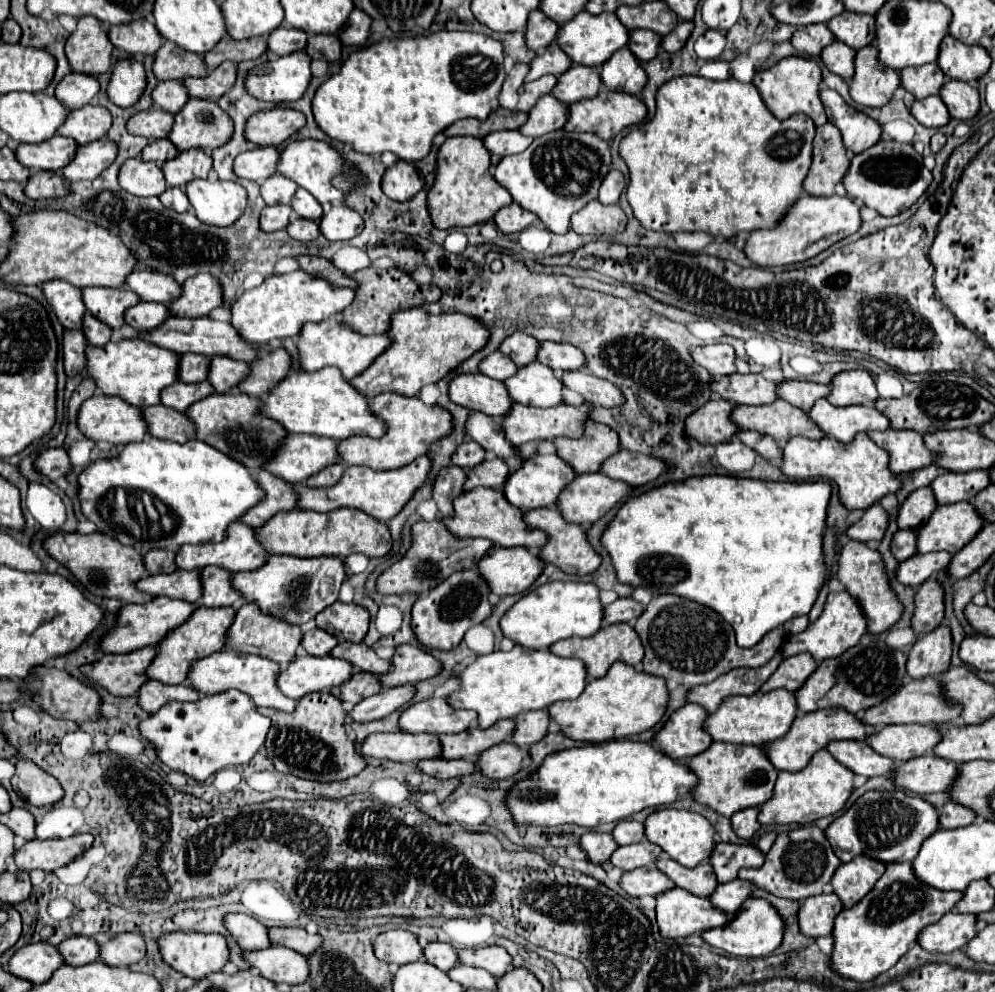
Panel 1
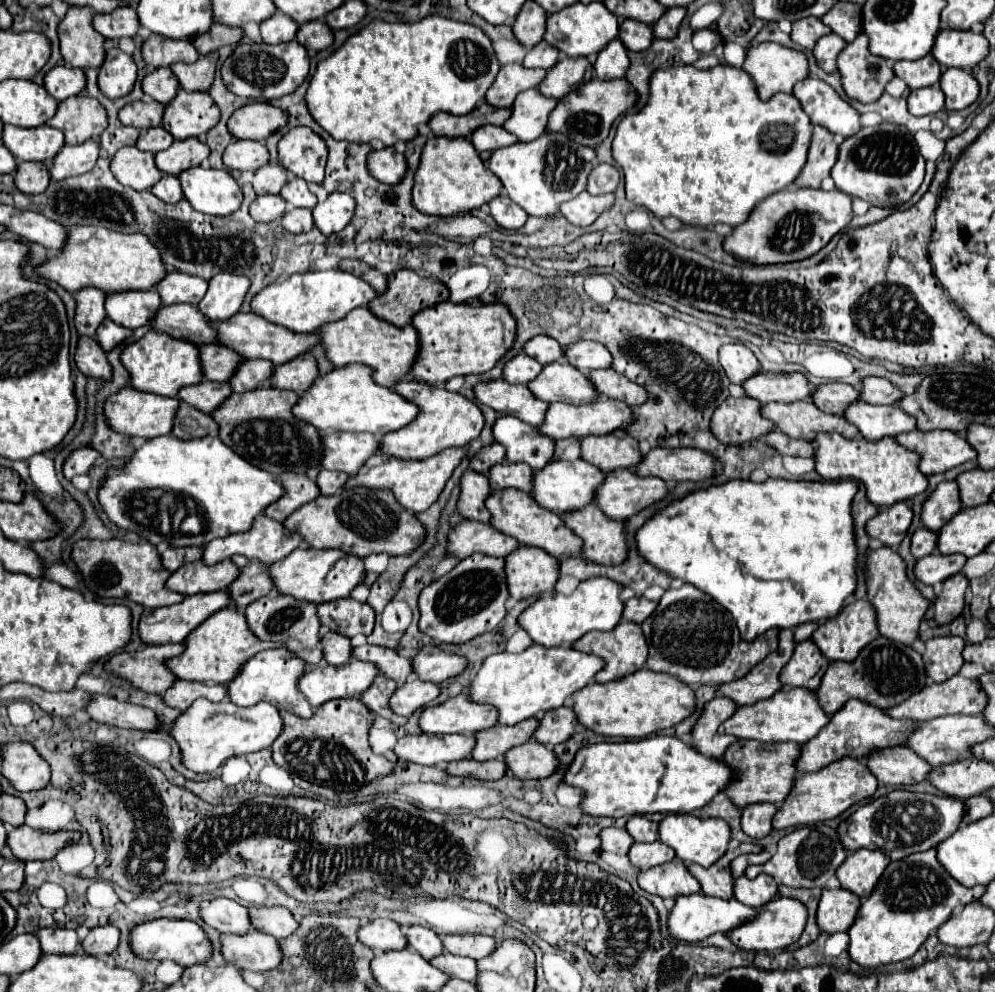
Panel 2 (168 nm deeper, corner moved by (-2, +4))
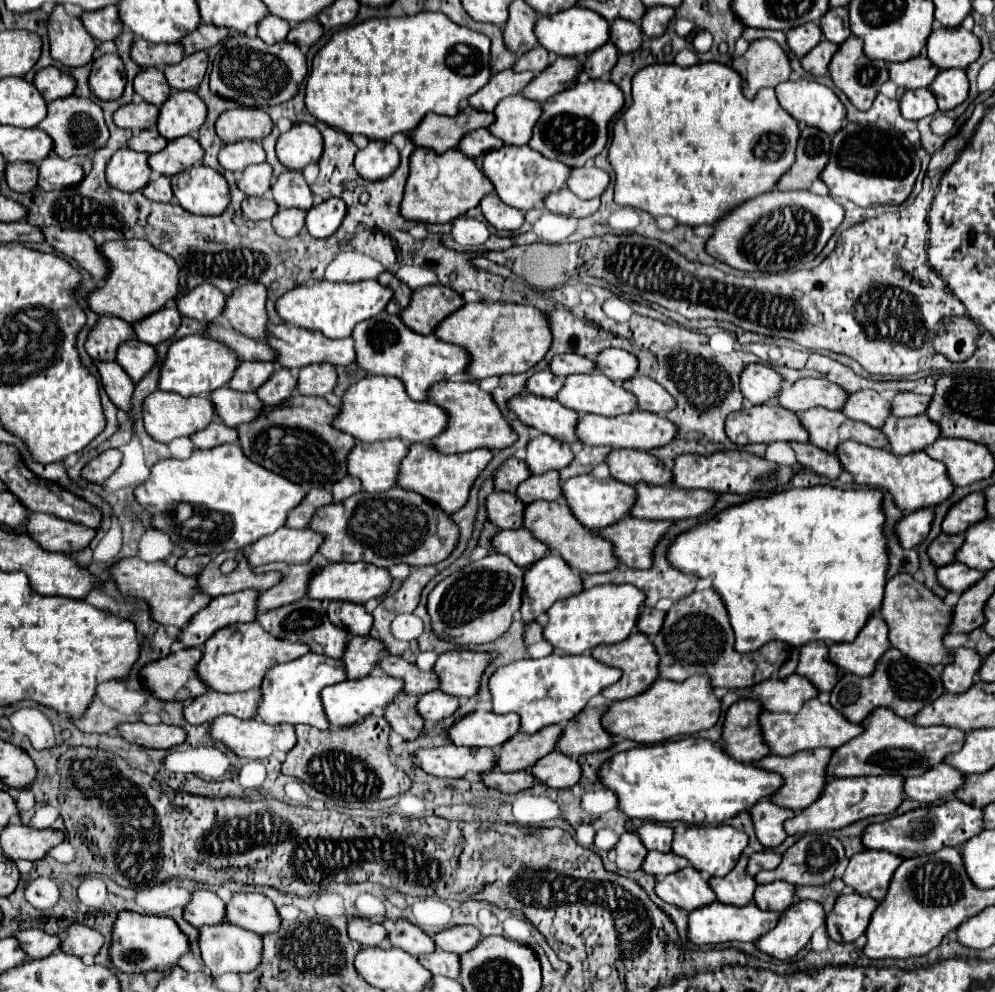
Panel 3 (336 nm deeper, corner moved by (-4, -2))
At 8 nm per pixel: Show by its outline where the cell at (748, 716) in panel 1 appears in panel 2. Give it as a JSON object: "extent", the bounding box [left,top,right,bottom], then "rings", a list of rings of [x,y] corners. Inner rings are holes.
{"extent":[721,688,829,744],"rings":[[[783,688],[773,698],[761,700],[753,706],[739,706],[737,712],[721,724],[723,734],[737,738],[749,738],[757,742],[797,742],[805,744],[829,724],[829,716],[823,712],[817,700],[817,692],[805,688]]]}

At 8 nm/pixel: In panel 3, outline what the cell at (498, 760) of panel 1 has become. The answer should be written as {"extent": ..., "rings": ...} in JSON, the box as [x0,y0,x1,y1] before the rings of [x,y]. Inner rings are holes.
{"extent":[531,752,581,788],"rings":[[[549,752],[531,768],[531,774],[551,788],[571,788],[581,778],[581,768],[577,760],[563,756],[561,752]]]}

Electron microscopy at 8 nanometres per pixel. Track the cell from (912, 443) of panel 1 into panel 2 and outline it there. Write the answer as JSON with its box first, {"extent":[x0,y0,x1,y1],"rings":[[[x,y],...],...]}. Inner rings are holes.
{"extent":[895,430,977,476],"rings":[[[913,430],[909,434],[899,434],[895,440],[901,446],[921,454],[919,470],[927,476],[947,472],[955,466],[961,466],[963,462],[977,458],[975,448],[961,434],[949,430]]]}

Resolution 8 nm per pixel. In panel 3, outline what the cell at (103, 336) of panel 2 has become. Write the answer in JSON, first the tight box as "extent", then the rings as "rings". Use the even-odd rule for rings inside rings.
{"extent":[115,338,155,382],"rings":[[[131,338],[127,340],[127,344],[119,346],[115,360],[123,366],[133,382],[139,382],[155,364],[155,348],[151,344],[143,344]]]}

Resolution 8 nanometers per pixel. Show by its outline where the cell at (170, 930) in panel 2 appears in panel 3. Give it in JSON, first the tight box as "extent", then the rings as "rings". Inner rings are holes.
{"extent":[111,912,191,974],"rings":[[[121,912],[113,924],[111,962],[121,972],[139,974],[151,970],[171,970],[179,964],[185,954],[191,954],[189,938],[179,930],[177,922],[167,916],[143,916],[137,912]]]}

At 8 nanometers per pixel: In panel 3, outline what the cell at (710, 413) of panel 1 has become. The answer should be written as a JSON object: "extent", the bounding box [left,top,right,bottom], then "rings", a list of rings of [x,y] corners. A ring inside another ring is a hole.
{"extent":[725,402,807,446],"rings":[[[775,402],[747,406],[739,412],[733,412],[725,420],[727,438],[737,446],[745,444],[769,444],[775,440],[785,442],[807,442],[807,430],[799,424],[797,416],[791,410],[777,406]]]}

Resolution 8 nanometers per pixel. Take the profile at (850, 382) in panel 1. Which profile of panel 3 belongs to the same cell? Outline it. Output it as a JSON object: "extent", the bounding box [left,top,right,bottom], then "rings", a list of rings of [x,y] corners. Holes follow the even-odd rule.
{"extent":[891,392,931,416],"rings":[[[899,392],[891,400],[891,414],[893,416],[917,416],[923,414],[929,406],[931,396],[921,396],[915,392]]]}

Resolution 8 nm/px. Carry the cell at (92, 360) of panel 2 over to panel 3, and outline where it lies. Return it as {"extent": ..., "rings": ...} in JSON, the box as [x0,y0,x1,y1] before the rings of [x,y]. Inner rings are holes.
{"extent":[93,360,133,410],"rings":[[[93,360],[93,364],[99,370],[101,384],[103,384],[107,396],[111,398],[111,402],[115,402],[121,410],[129,410],[129,400],[131,400],[131,394],[133,394],[133,382],[127,376],[127,372],[117,362],[97,362],[97,360]]]}

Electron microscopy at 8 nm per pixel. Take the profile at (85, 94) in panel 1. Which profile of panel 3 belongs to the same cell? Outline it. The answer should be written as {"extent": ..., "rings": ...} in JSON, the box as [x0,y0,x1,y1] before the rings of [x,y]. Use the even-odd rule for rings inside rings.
{"extent":[33,66,75,102],"rings":[[[53,66],[39,70],[33,84],[47,102],[75,94],[75,78],[69,72],[63,72]]]}

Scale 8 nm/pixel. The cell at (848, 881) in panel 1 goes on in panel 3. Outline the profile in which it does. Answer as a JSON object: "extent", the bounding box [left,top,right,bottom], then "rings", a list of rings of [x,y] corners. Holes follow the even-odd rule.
{"extent":[841,850,903,902],"rings":[[[863,850],[849,860],[841,880],[857,894],[881,902],[889,888],[889,880],[901,862],[903,858],[885,850]]]}

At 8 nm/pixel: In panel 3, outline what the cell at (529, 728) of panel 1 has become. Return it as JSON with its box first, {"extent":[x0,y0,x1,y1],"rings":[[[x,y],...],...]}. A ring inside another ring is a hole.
{"extent":[557,706,611,758],"rings":[[[605,706],[583,708],[583,712],[579,712],[579,716],[575,716],[575,720],[569,720],[565,724],[557,750],[563,752],[565,756],[577,758],[581,754],[609,748],[611,736],[601,726],[603,712],[605,712]]]}

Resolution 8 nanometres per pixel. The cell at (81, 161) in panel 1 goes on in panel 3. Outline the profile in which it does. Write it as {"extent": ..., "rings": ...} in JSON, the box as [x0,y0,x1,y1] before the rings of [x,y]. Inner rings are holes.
{"extent":[39,154,91,190],"rings":[[[49,154],[39,164],[39,188],[43,190],[59,190],[67,186],[79,184],[87,172],[91,172],[91,158],[73,156],[71,160],[63,160],[55,154]]]}

